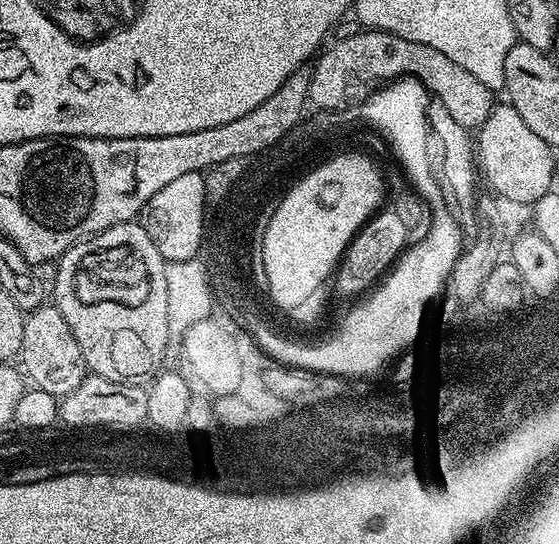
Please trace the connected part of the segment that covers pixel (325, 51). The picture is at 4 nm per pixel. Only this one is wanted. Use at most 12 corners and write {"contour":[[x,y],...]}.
{"contour":[[358,31],[314,61],[309,100],[358,106],[414,78],[463,128],[492,90],[433,46]]}

